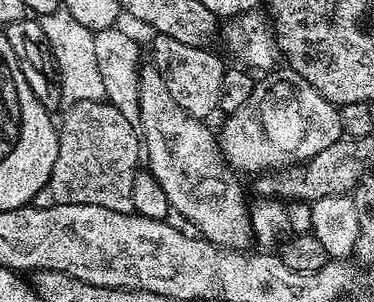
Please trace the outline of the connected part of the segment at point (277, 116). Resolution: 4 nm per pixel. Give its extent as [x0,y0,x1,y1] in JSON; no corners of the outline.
[218,68,345,176]

